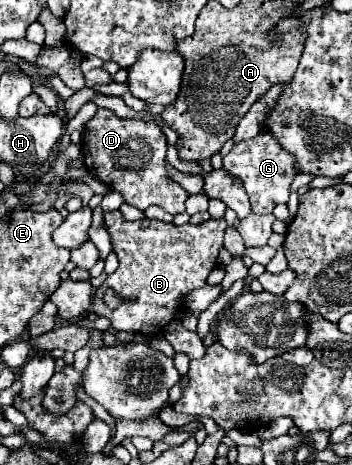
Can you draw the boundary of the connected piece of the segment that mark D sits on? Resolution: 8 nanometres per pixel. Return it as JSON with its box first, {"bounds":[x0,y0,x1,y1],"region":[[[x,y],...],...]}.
{"bounds":[84,109,188,215],"region":[[[98,109],[84,125],[84,167],[92,177],[106,183],[110,189],[120,191],[124,201],[140,211],[146,211],[150,205],[158,205],[168,213],[178,215],[186,211],[184,203],[188,193],[170,177],[164,161],[166,149],[166,135],[154,119],[120,119],[110,109]]]}

